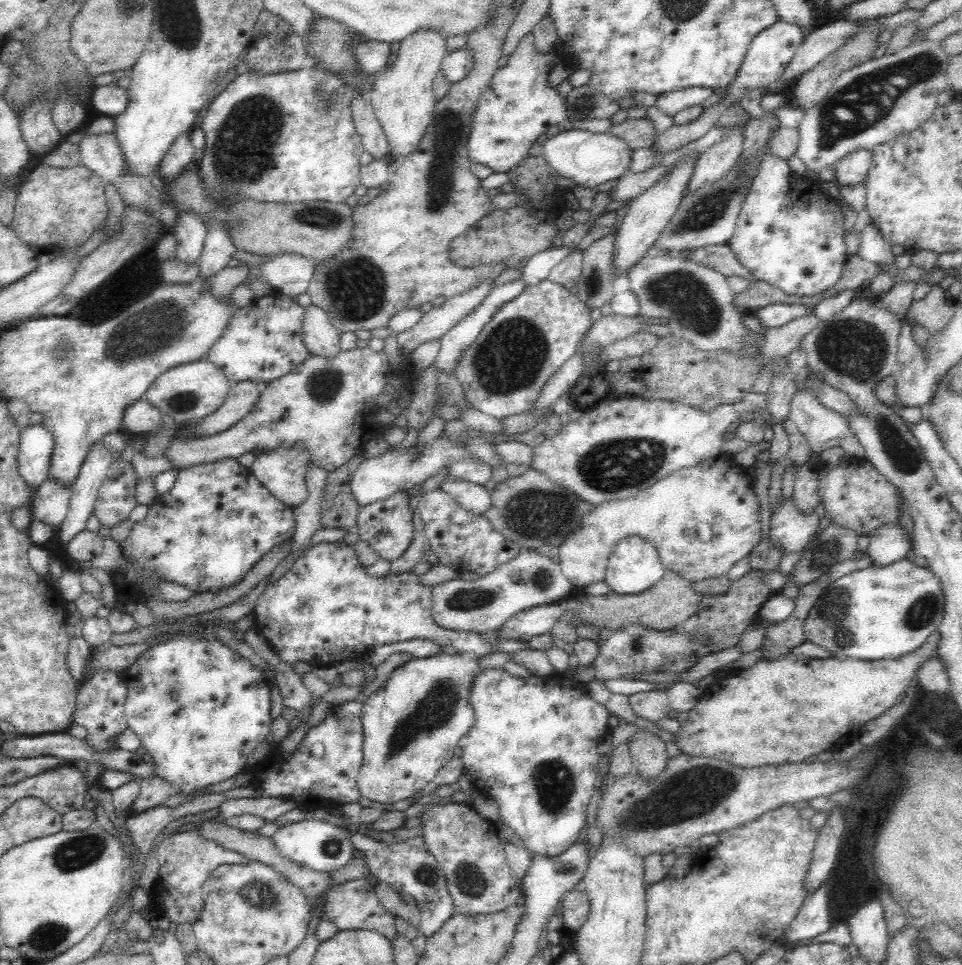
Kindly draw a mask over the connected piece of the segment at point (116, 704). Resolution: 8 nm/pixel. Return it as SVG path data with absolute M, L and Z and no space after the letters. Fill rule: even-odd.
M105 668L96 670L95 674L88 679L77 693L77 709L73 714L73 723L84 726L88 731L85 742L94 749L108 751L116 749L112 744L112 738L128 728L124 714L124 700L127 698L127 687L123 682L121 673L112 672Z

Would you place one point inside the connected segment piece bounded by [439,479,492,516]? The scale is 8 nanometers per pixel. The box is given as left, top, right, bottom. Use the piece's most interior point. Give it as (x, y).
(474, 498)

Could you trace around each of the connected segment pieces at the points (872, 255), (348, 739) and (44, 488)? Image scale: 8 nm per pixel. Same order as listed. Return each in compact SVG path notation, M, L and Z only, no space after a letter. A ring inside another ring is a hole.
M868 224L859 234L857 254L861 259L876 264L890 264L894 262L894 254L890 251L890 243Z
M361 702L333 705L318 726L307 730L298 750L287 753L286 758L283 758L278 745L274 745L274 750L252 768L251 785L263 790L264 797L290 799L310 811L317 808L332 810L332 806L356 802L361 796L356 781L363 764L360 708ZM316 743L324 746L324 754L320 758L312 754L312 746Z
M48 478L33 492L32 518L50 526L58 526L66 518L71 499L71 487Z

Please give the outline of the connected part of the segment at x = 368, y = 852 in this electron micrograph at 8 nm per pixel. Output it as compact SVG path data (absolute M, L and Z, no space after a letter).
M345 827L348 839L353 844L353 848L360 850L366 856L365 866L369 868L379 882L385 882L394 890L406 895L410 895L418 907L420 917L419 932L424 936L432 936L448 920L454 912L454 900L449 894L445 870L438 864L435 856L426 851L424 839L419 837L409 838L405 842L386 845L365 836L356 829Z

